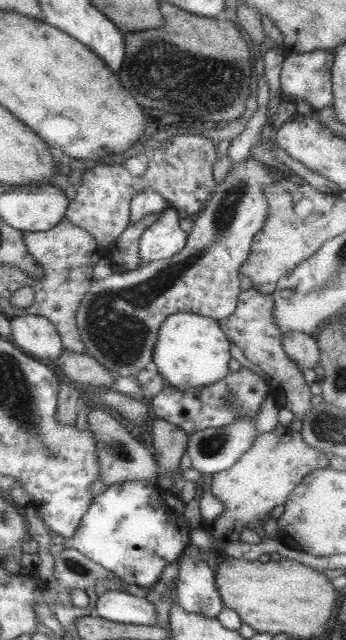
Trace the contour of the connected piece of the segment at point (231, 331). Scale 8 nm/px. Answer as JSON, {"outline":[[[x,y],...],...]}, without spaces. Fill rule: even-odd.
{"outline":[[[254,287],[241,291],[238,296],[236,310],[227,319],[219,321],[228,340],[233,341],[244,356],[259,366],[270,376],[269,394],[277,400],[278,407],[288,408],[295,415],[296,420],[303,421],[303,417],[313,408],[310,386],[304,380],[304,375],[298,365],[288,357],[282,344],[282,331],[274,323],[272,312],[274,297],[272,293],[262,294]]]}

